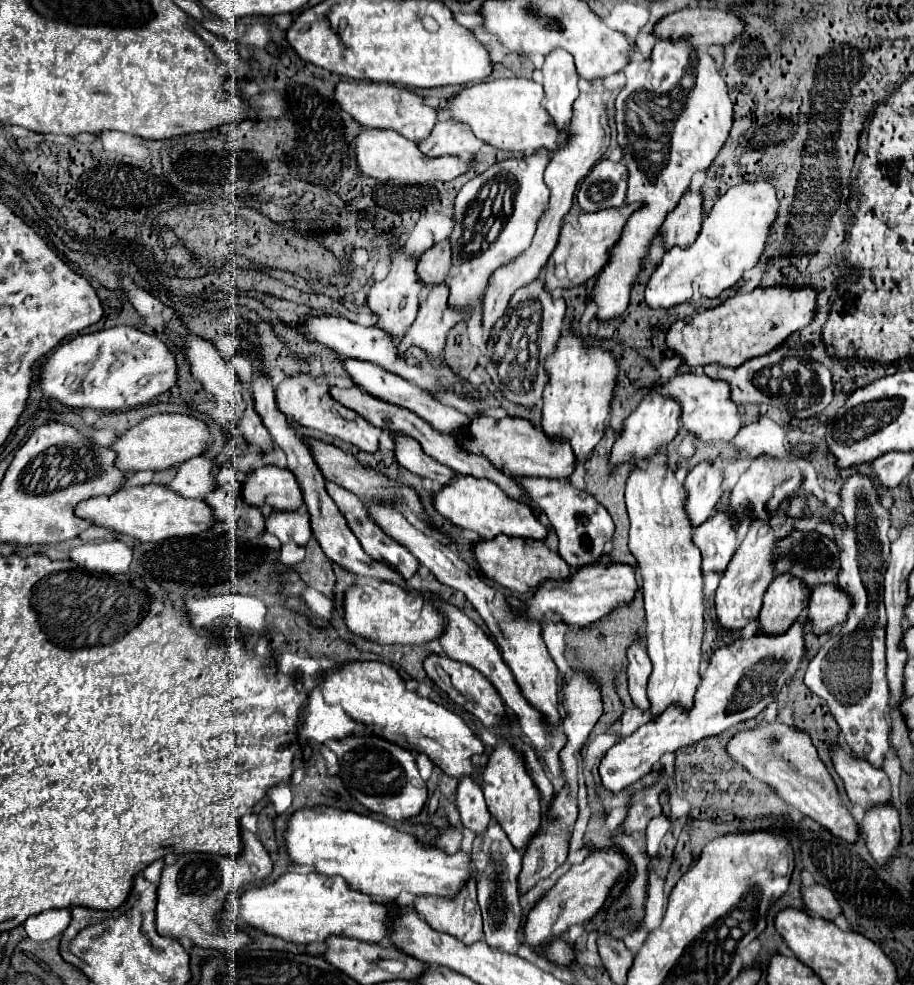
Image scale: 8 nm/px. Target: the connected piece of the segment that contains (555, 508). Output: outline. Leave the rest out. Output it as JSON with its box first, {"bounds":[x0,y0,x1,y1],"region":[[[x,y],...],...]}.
{"bounds":[518,477,614,569],"region":[[[520,477],[518,485],[524,489],[524,495],[548,517],[552,529],[560,539],[558,553],[562,555],[562,559],[566,559],[568,565],[572,565],[574,569],[582,569],[586,565],[598,563],[606,555],[604,547],[614,537],[614,523],[608,511],[590,493],[572,487],[564,479]]]}

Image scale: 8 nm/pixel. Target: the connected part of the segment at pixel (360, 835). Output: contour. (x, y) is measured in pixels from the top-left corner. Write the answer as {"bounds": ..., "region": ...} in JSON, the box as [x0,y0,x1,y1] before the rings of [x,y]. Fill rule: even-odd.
{"bounds":[286,807,476,901],"region":[[[334,807],[296,811],[288,823],[286,847],[296,865],[310,865],[322,875],[342,875],[350,887],[386,901],[394,901],[402,891],[418,897],[454,897],[470,879],[476,879],[468,853],[446,855],[438,847],[426,847],[412,835],[400,833],[382,821]]]}

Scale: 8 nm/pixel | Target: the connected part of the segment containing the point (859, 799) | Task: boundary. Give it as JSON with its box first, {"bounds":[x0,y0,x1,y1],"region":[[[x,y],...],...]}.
{"bounds":[832,745,892,809],"region":[[[834,745],[834,747],[832,747],[832,755],[834,755],[836,773],[842,777],[844,785],[846,785],[846,793],[848,793],[852,805],[860,805],[862,809],[868,809],[868,807],[892,803],[890,781],[888,781],[888,775],[886,775],[882,769],[874,769],[868,761],[854,759],[854,757],[850,755],[850,751],[846,751],[846,747],[840,747],[840,745]]]}

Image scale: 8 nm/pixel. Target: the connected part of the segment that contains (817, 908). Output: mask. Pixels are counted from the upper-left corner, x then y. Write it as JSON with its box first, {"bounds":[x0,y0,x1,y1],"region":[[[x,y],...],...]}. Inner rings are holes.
{"bounds":[802,885,842,921],"region":[[[824,885],[802,887],[802,897],[804,897],[806,907],[812,913],[818,913],[826,921],[834,921],[838,915],[842,915],[840,903],[836,901],[836,897]]]}

